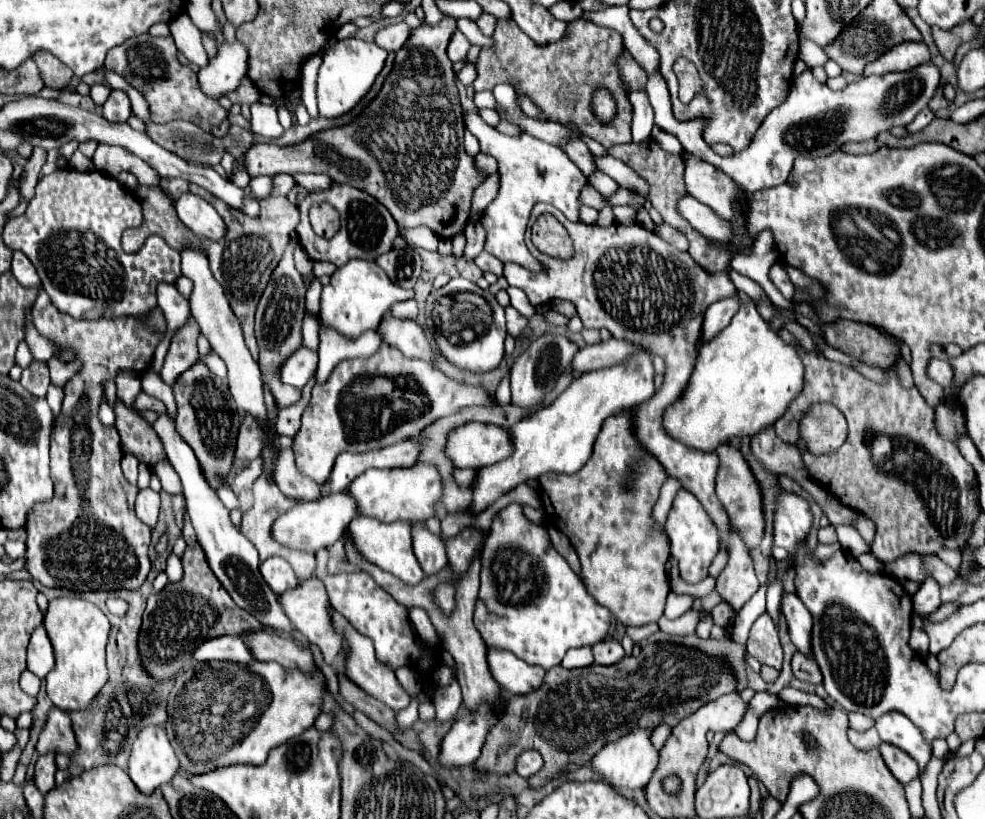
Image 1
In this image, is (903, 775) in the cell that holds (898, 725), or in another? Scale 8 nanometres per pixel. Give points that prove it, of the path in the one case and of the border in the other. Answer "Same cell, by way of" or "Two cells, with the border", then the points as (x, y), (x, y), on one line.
Two cells, with the border (883, 742), (896, 745), (897, 748), (903, 749), (903, 752), (911, 755), (912, 759), (918, 764), (920, 773)

